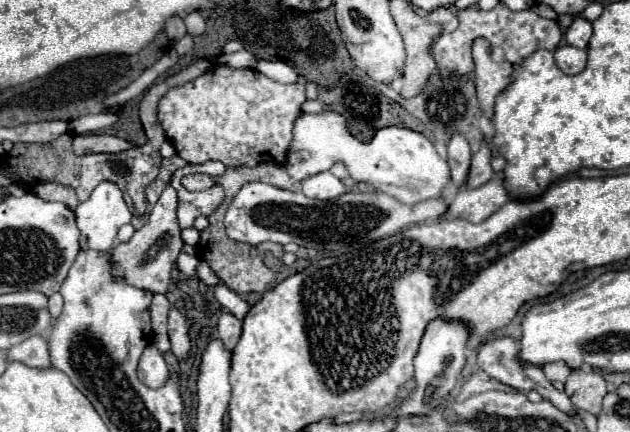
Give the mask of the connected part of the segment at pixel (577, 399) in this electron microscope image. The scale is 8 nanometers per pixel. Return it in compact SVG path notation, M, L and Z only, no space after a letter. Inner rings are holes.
M573 371L565 383L565 393L575 407L597 415L601 411L601 401L607 395L607 385L601 373Z

